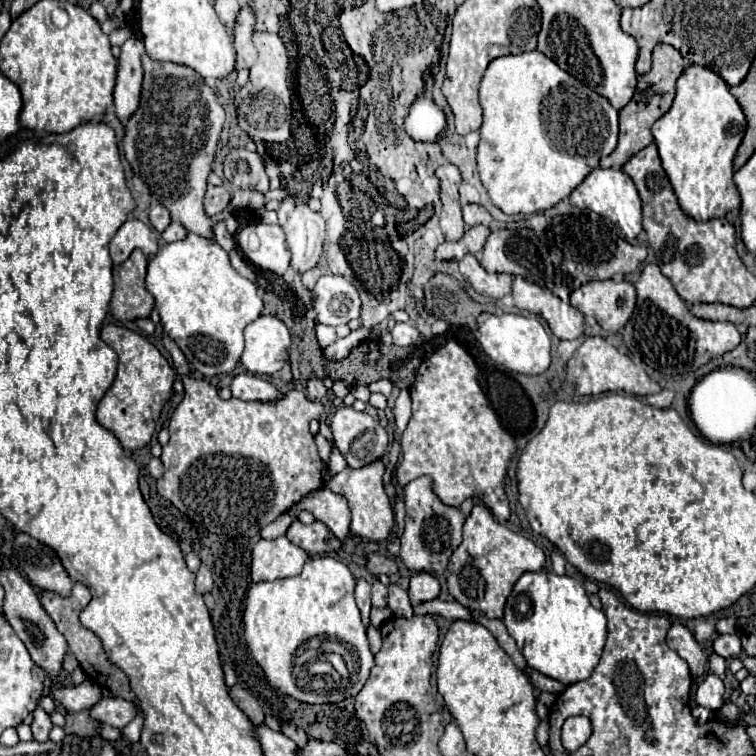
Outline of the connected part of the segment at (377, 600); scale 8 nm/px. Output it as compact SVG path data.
M374 581L372 583L372 605L386 607L386 597L388 597L388 589L380 581Z

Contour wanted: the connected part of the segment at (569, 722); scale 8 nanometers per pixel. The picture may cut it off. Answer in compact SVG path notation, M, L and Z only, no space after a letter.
M568 717L562 727L562 743L568 751L576 751L576 747L582 747L592 733L592 725L586 717Z

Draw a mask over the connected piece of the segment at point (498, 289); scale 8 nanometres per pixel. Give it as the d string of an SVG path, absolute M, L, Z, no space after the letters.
M474 255L460 261L460 273L470 281L476 293L492 299L502 299L512 291L512 277L506 273L488 273Z

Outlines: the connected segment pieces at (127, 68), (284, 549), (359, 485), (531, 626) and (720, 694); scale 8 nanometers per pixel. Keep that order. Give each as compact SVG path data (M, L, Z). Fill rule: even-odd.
M130 37L120 47L118 59L118 77L114 87L114 107L116 117L120 121L128 121L138 105L140 105L140 91L142 91L142 65L140 55L144 53L144 43L136 37Z
M278 537L274 541L260 539L252 547L252 565L250 565L252 583L294 577L302 571L306 559L308 553L292 545L286 537Z
M374 461L362 469L350 469L346 467L342 473L334 475L328 481L328 489L332 489L334 493L340 493L346 501L348 507L352 511L352 525L350 525L350 533L360 537L362 543L378 543L390 537L390 531L394 527L394 513L392 513L392 505L388 495L384 493L384 485L382 485L382 475L384 475L384 465L382 461Z
M548 571L524 573L504 609L504 625L516 639L526 663L546 677L572 685L590 677L606 641L606 617L594 609L580 581Z
M710 673L696 689L696 703L706 707L706 709L712 709L712 711L718 711L722 705L724 705L724 683L718 675Z

